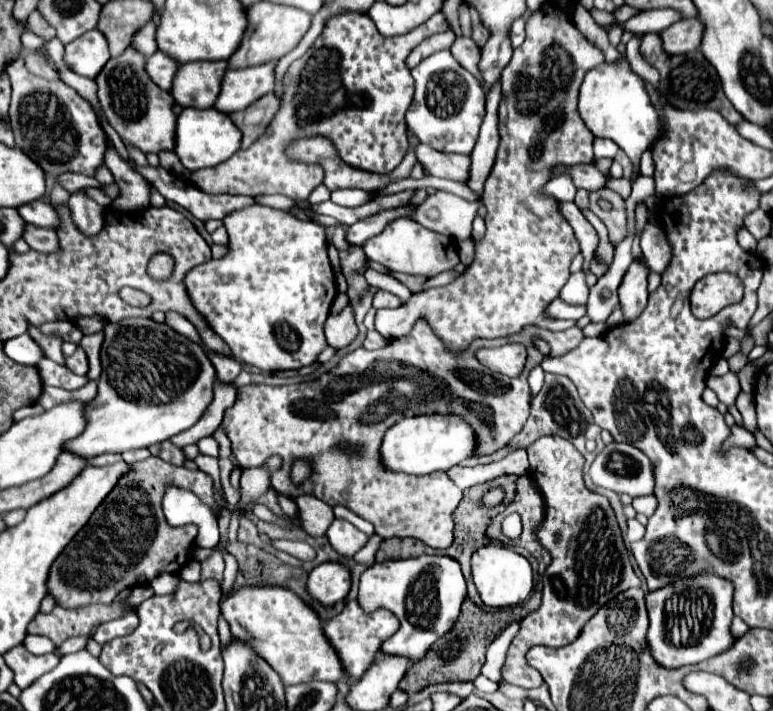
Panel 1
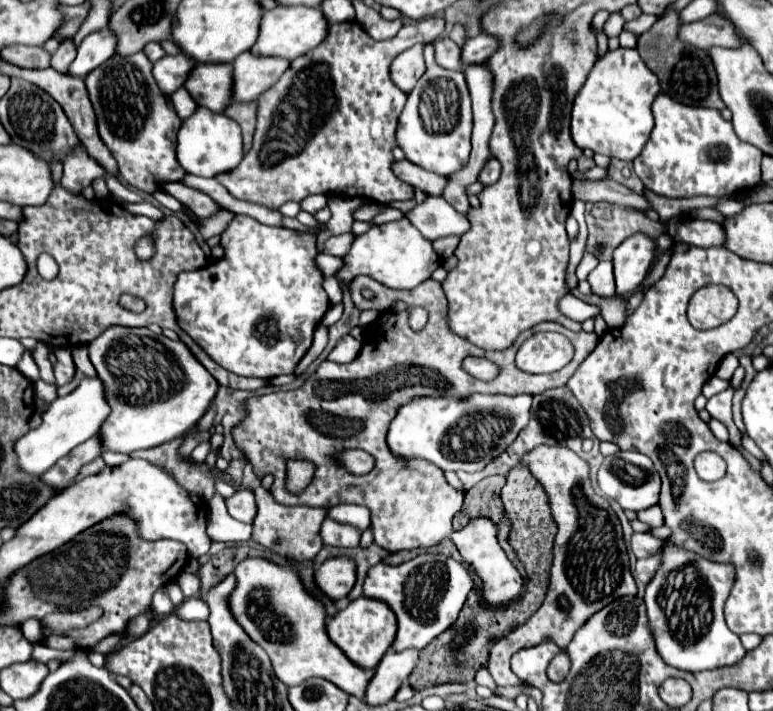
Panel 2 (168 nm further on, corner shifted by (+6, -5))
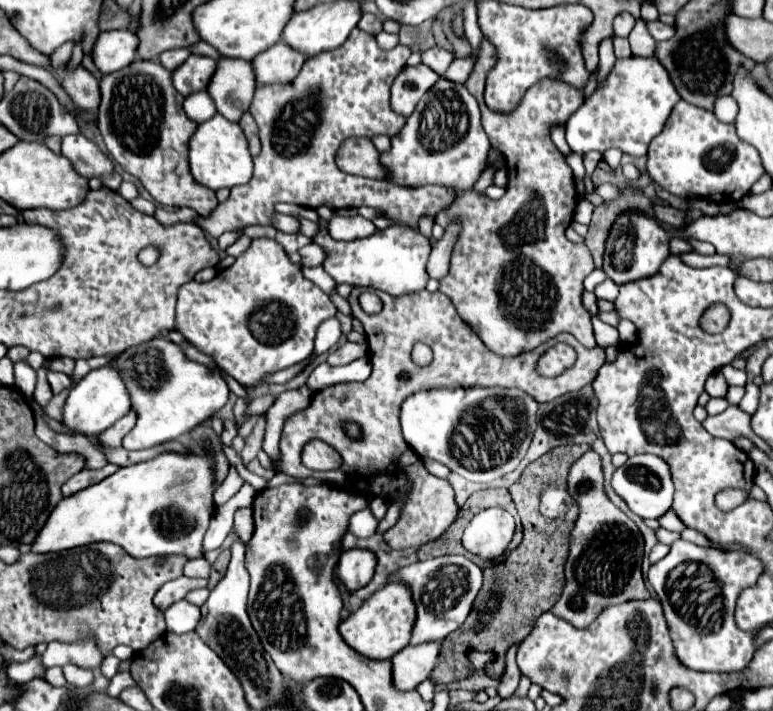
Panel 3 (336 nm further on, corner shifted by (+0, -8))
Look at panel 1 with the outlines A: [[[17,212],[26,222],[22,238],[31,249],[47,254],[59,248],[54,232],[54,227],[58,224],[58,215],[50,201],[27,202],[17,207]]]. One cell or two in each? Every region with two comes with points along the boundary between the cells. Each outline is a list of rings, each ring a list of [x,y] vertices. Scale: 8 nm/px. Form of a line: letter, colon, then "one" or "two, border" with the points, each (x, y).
A: two, border (26, 223), (40, 226), (53, 229)

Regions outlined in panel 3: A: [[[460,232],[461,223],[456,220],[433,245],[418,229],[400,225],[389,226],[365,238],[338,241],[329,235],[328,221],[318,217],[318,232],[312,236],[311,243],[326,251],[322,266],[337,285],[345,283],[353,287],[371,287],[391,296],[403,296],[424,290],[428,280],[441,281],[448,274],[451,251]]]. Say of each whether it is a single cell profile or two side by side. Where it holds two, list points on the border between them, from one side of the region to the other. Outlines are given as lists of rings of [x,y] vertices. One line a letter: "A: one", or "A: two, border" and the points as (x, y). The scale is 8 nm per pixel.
A: two, border (432, 245), (425, 264), (426, 274), (429, 279)

